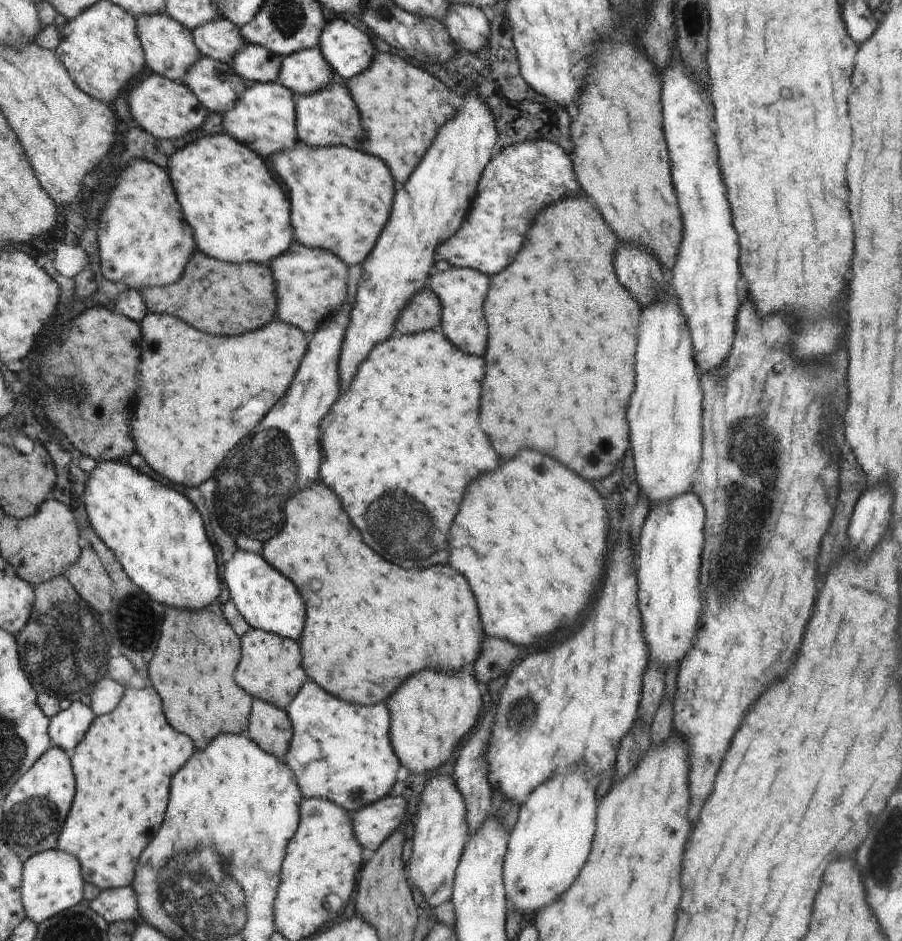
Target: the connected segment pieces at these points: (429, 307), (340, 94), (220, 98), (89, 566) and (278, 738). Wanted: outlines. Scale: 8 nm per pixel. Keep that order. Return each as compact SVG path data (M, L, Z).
M429 288L419 292L397 319L395 335L417 334L424 330L437 330L441 325L441 300Z
M333 72L330 85L311 94L296 96L297 139L309 146L343 145L351 150L358 150L362 142L362 126L360 114L352 100L348 84L341 75Z
M201 55L182 84L202 106L215 113L228 112L242 96L247 82L235 74L231 63Z
M84 544L82 557L78 558L78 562L74 562L74 565L70 566L63 576L73 584L77 594L85 599L94 610L98 610L99 614L112 609L113 582L100 556L92 546Z
M254 700L249 716L249 738L264 751L283 759L293 741L293 724L288 712L273 703Z

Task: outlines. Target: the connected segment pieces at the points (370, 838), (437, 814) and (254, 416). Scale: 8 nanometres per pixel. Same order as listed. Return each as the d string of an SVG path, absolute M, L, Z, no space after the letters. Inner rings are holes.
M387 795L361 810L352 812L353 832L357 842L372 851L381 846L404 825L407 801L401 796Z
M448 774L433 776L421 794L417 808L417 822L412 828L412 856L410 856L410 882L420 890L424 900L431 908L445 904L453 897L456 884L457 867L464 856L468 841L468 820L464 796L456 788L454 780Z
M148 312L141 322L142 360L138 370L138 404L142 406L138 406L138 414L134 414L132 419L133 442L137 444L137 452L146 460L146 464L172 484L203 486L210 478L214 478L214 472L226 454L232 448L238 450L238 446L250 438L250 430L262 422L272 406L289 391L290 382L308 353L309 335L277 318L262 330L232 338L204 334L184 320L166 314Z

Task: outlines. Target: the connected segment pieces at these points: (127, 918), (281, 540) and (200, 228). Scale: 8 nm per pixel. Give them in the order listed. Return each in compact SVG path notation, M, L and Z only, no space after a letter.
M131 886L102 890L89 907L105 922L132 922L139 918L137 897Z
M320 480L310 490L288 500L286 526L270 542L262 544L261 554L285 578L298 582L298 590L302 590L302 598L306 598L306 606L310 606L306 634L298 641L308 679L320 687L326 686L330 694L336 694L345 702L370 706L384 703L408 676L420 670L436 668L456 674L464 666L477 662L486 635L474 594L464 576L450 566L404 570L386 562L362 542L360 532L342 510L338 496L318 482Z
M227 133L207 135L176 150L168 158L165 168L170 170L170 178L174 178L178 198L182 198L186 222L190 222L190 226L194 226L194 234L198 234L198 250L224 262L254 262L262 265L268 265L270 258L273 260L280 254L289 253L294 234L290 224L290 202L252 147L238 142Z

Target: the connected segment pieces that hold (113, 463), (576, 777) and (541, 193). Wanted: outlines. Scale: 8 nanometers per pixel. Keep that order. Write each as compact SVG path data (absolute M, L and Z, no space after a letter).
M124 459L100 460L97 467L88 473L83 503L94 533L112 550L130 580L152 596L152 600L174 608L202 610L220 596L222 588L214 550L206 538L200 514L194 504L188 502L188 498L162 486L152 477L136 472L136 468L132 468Z
M566 770L566 772L558 772L550 782L534 788L530 792L530 796L521 804L518 820L512 828L510 840L508 840L504 876L506 900L526 917L526 921L542 911L542 908L554 904L572 886L578 872L582 870L582 866L590 854L590 842L594 836L594 818L598 812L597 795L594 794L596 788L596 786L592 788L580 776L580 772Z
M529 139L506 146L482 170L476 197L472 200L465 220L449 241L442 242L437 250L438 257L446 260L451 267L472 268L488 276L498 274L514 260L516 252L522 248L524 238L520 238L520 236L526 236L536 214L542 208L546 208L548 204L554 204L566 196L578 198L578 192L580 192L580 186L576 182L570 158L560 146L543 139Z

